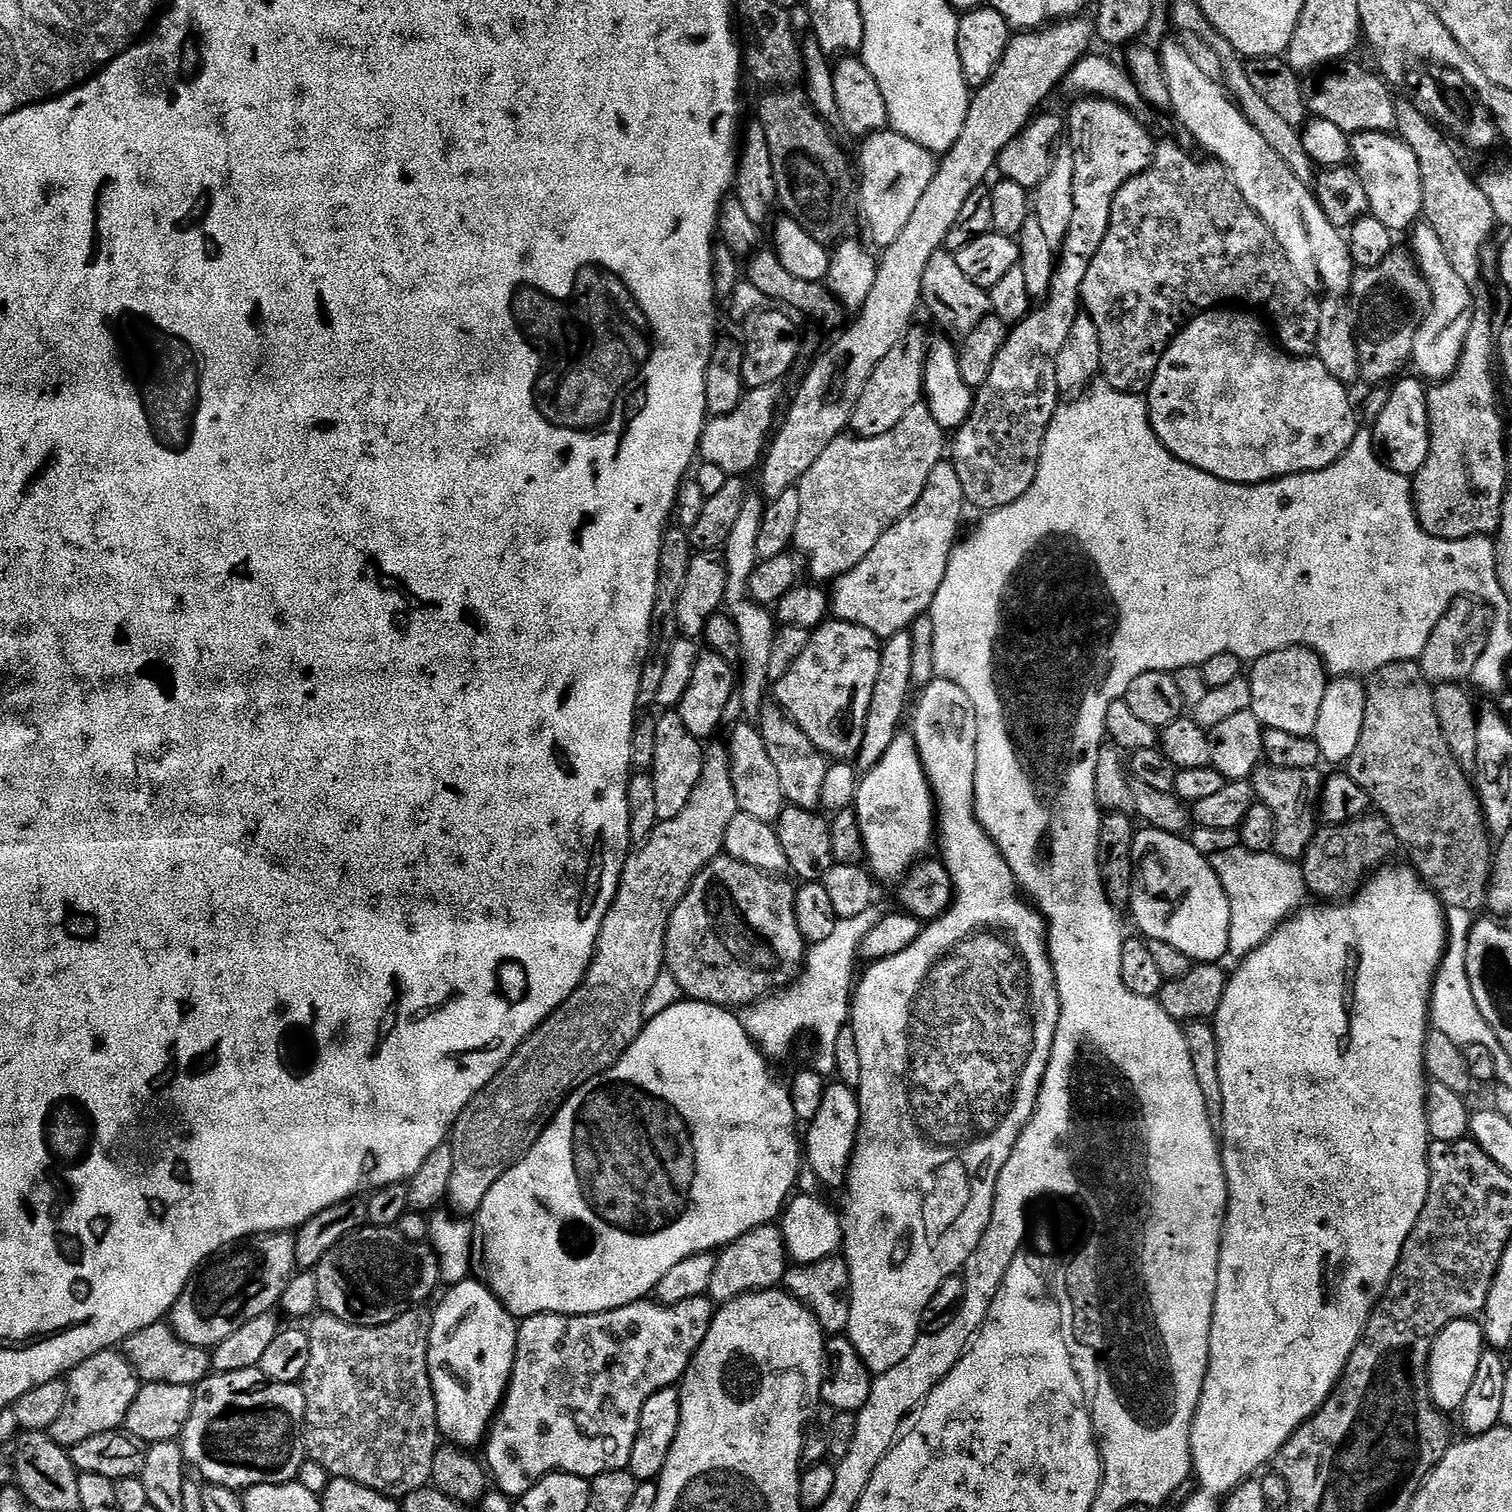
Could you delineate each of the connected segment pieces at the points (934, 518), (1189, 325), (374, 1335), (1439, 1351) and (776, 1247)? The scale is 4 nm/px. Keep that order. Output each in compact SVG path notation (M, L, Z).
M951 462L934 466L919 502L893 528L886 530L878 546L874 546L874 550L870 550L870 554L866 554L866 558L858 566L854 566L845 576L835 581L833 588L836 589L830 592L830 608L834 616L836 612L835 619L876 638L889 638L911 629L912 624L931 609L938 594L938 586L942 586L942 578L946 578L948 557L958 544L956 531L960 528L964 508L966 509L966 501L962 484L958 482L956 467Z
M1209 310L1189 319L1176 333L1169 344L1164 357L1158 362L1158 370L1152 376L1152 382L1146 389L1148 401L1148 421L1164 449L1176 459L1192 468L1202 470L1211 476L1217 476L1227 484L1247 484L1255 486L1270 480L1279 480L1282 476L1296 476L1300 472L1317 472L1330 466L1352 444L1358 431L1356 416L1352 413L1352 400L1348 397L1349 389L1335 380L1318 358L1301 358L1281 350L1271 339L1260 333L1260 328L1243 311Z
M404 1310L394 1322L383 1324L377 1328L360 1328L356 1324L347 1324L327 1314L320 1314L311 1321L312 1328L307 1329L310 1342L310 1362L302 1377L304 1384L304 1408L302 1407L302 1435L307 1459L325 1469L329 1477L346 1478L374 1490L383 1496L403 1498L420 1488L429 1487L434 1466L434 1454L438 1447L438 1425L436 1422L436 1399L432 1393L432 1380L428 1374L428 1333L430 1324L427 1319L419 1316L419 1311Z
M1472 1318L1450 1322L1436 1335L1428 1354L1426 1377L1428 1395L1441 1413L1456 1414L1463 1409L1466 1394L1470 1394L1470 1386L1474 1386L1474 1374L1478 1374L1478 1362L1484 1357L1485 1351L1483 1327Z
M775 1223L763 1224L760 1228L728 1245L715 1257L714 1274L708 1283L707 1295L723 1306L729 1300L747 1296L761 1290L772 1290L783 1281L785 1267L780 1262L782 1256L782 1232Z

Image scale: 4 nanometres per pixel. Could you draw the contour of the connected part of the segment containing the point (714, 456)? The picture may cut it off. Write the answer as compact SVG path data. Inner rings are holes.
M777 385L749 389L746 399L741 401L740 406L729 417L719 419L713 423L715 426L709 425L705 429L701 439L701 457L704 456L706 461L724 473L734 476L744 474L753 467L754 470L759 465L768 442L768 432L774 420L774 410L780 398L780 390Z

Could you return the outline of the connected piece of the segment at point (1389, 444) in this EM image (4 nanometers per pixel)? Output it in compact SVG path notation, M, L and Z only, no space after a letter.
M1397 379L1391 385L1386 406L1382 409L1382 414L1378 414L1378 418L1374 421L1372 443L1381 461L1387 464L1391 472L1412 478L1426 462L1426 454L1430 446L1428 393L1419 379L1416 379L1417 381L1404 379Z

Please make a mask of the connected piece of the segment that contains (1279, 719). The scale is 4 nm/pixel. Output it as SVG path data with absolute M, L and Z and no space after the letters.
M1287 648L1274 654L1266 654L1251 665L1252 676L1248 680L1252 695L1251 711L1258 722L1269 732L1282 730L1301 738L1315 737L1318 726L1318 710L1322 710L1322 698L1330 683L1329 673L1323 661L1308 648Z

